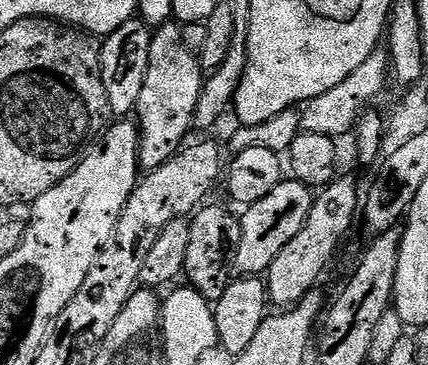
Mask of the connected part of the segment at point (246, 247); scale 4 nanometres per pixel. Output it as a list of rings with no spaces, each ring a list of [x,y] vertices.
[[[295,178],[281,179],[280,184],[266,198],[247,205],[240,216],[242,242],[238,242],[238,258],[235,271],[240,276],[260,276],[267,273],[269,266],[278,258],[279,252],[286,247],[286,242],[302,230],[306,218],[310,218],[313,189]]]

